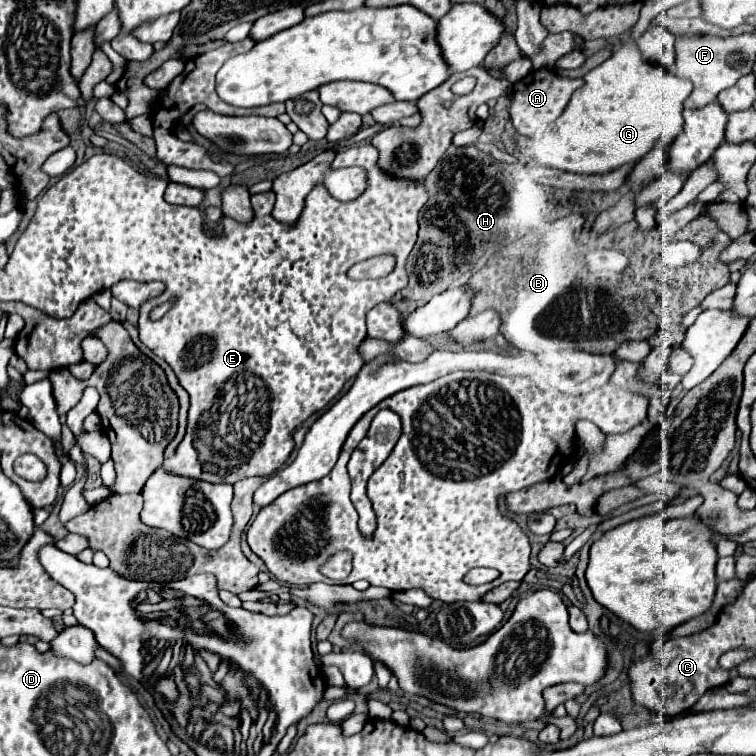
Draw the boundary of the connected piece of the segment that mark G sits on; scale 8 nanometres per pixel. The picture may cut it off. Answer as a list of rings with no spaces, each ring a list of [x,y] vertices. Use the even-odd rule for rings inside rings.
[[[640,19],[638,25],[634,25],[634,29],[632,29],[630,41],[626,41],[618,51],[614,51],[610,59],[606,59],[604,63],[600,63],[598,67],[594,67],[592,71],[588,71],[584,75],[584,85],[574,91],[564,113],[554,123],[556,131],[548,135],[546,145],[542,145],[542,149],[540,149],[540,145],[536,147],[536,143],[530,143],[528,155],[538,165],[546,165],[546,167],[562,169],[562,171],[572,171],[572,173],[582,173],[582,175],[608,173],[608,171],[614,171],[630,161],[640,161],[654,147],[654,143],[660,139],[664,129],[671,131],[673,141],[682,132],[683,103],[688,97],[688,93],[692,91],[692,83],[676,77],[674,73],[670,73],[662,65],[652,65],[642,59],[638,45],[636,45],[636,39],[644,33],[646,25],[648,23],[644,23]]]

